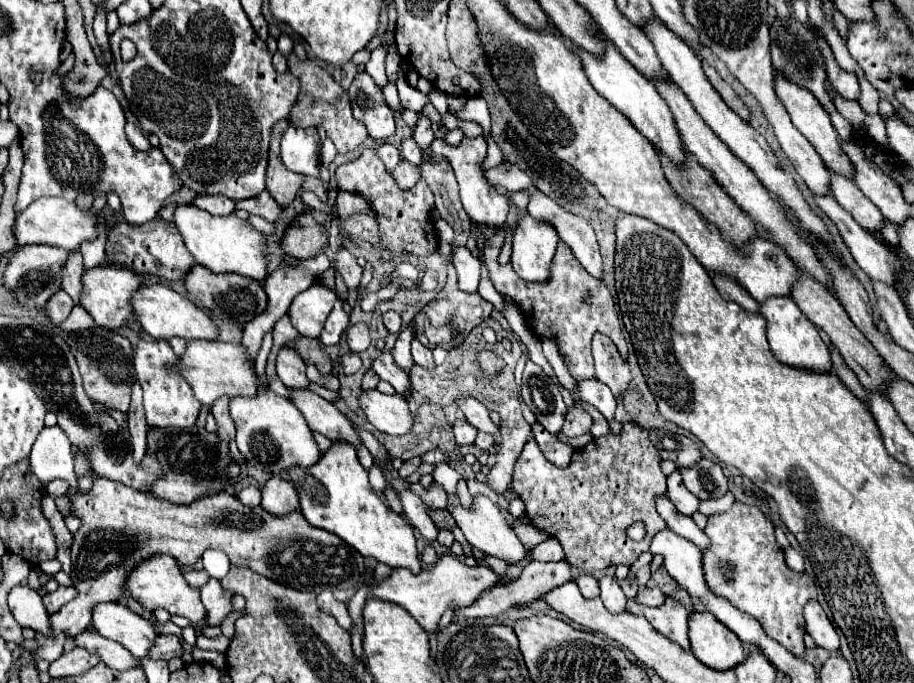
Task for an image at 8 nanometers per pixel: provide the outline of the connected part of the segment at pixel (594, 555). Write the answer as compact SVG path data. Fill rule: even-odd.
M624 422L620 434L610 432L606 436L594 438L584 448L576 448L566 468L556 468L550 460L546 460L536 440L528 440L514 464L512 492L524 502L526 518L530 520L530 524L550 538L556 538L566 552L566 560L586 574L606 570L616 564L632 566L638 556L650 548L652 536L658 530L666 528L666 522L654 508L654 496L666 492L666 476L660 470L660 452L650 442L650 432L634 422ZM638 520L644 522L646 536L640 542L632 542L626 538L624 530Z

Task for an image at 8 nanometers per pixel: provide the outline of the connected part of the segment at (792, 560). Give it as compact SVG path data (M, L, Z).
M786 548L784 554L786 554L786 564L788 564L790 570L804 572L804 558L802 558L800 552L796 552L794 548Z

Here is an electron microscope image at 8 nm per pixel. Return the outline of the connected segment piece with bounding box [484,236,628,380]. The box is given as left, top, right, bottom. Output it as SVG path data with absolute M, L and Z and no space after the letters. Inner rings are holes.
M492 236L486 244L486 266L490 272L490 280L494 284L494 288L500 294L508 294L512 296L524 310L526 316L526 324L528 328L536 334L536 336L548 336L552 338L560 352L566 354L572 360L572 376L580 376L580 380L584 378L596 378L594 374L594 362L592 362L592 352L590 352L590 342L592 342L592 334L594 332L602 332L606 334L620 350L620 354L626 358L628 346L624 340L624 334L618 326L618 314L614 308L614 298L610 296L606 284L602 280L592 278L580 264L578 260L572 256L572 252L568 250L566 244L558 244L556 248L556 256L552 260L552 276L546 284L530 284L520 280L512 266L498 266L498 254L502 248L504 236ZM588 296L588 300L584 300Z

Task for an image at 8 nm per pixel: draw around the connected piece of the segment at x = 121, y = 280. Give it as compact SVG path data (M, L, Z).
M96 266L92 270L86 270L82 276L82 294L80 294L80 306L96 320L98 326L116 330L120 328L130 316L130 296L132 292L142 284L140 276L132 276L126 268L114 268L114 266Z

